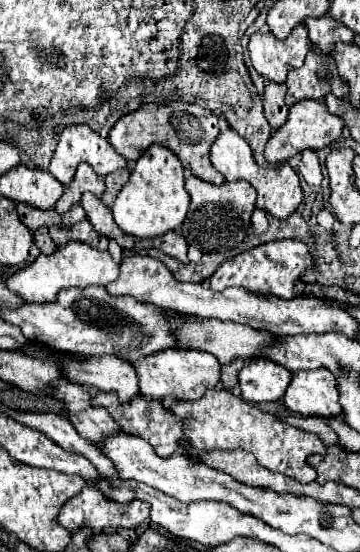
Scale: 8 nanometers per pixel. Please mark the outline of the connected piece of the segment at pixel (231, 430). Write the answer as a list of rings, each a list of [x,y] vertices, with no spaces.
[[[224,387],[208,389],[198,401],[184,401],[176,399],[172,405],[172,411],[178,417],[184,417],[184,439],[198,451],[206,449],[220,449],[220,451],[234,451],[244,449],[256,457],[256,461],[270,469],[284,473],[300,483],[312,483],[316,481],[316,471],[312,465],[308,465],[308,455],[326,453],[324,443],[308,431],[302,431],[298,427],[292,427],[278,419],[272,413],[264,413],[258,407],[246,403],[240,397],[234,397],[232,391]]]

